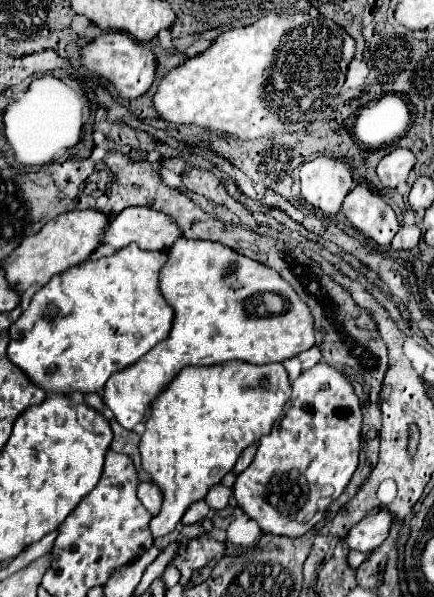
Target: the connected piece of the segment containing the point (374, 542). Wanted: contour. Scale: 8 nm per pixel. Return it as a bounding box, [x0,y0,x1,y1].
[344,511,392,551]

